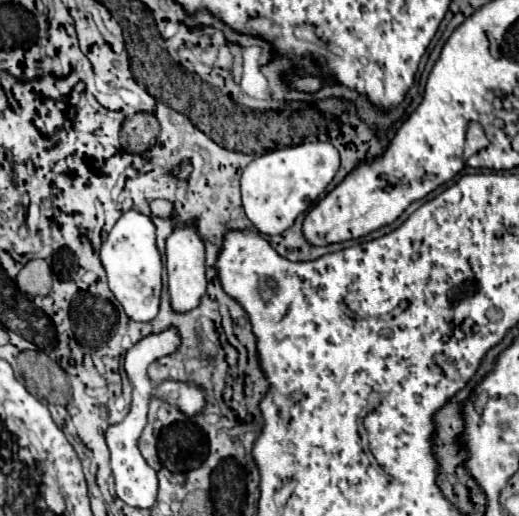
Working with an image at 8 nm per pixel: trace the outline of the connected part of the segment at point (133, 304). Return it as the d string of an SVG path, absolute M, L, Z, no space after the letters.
M135 209L127 211L111 229L101 251L101 265L107 273L109 289L125 309L131 321L151 321L159 311L161 297L161 257L155 247L155 225L149 215L139 215Z

